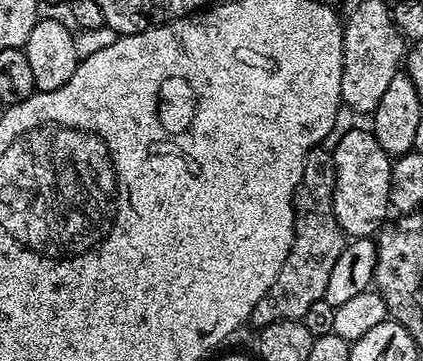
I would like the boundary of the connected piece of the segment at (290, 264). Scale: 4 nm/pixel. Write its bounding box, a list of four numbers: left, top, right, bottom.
[252,148,347,327]

